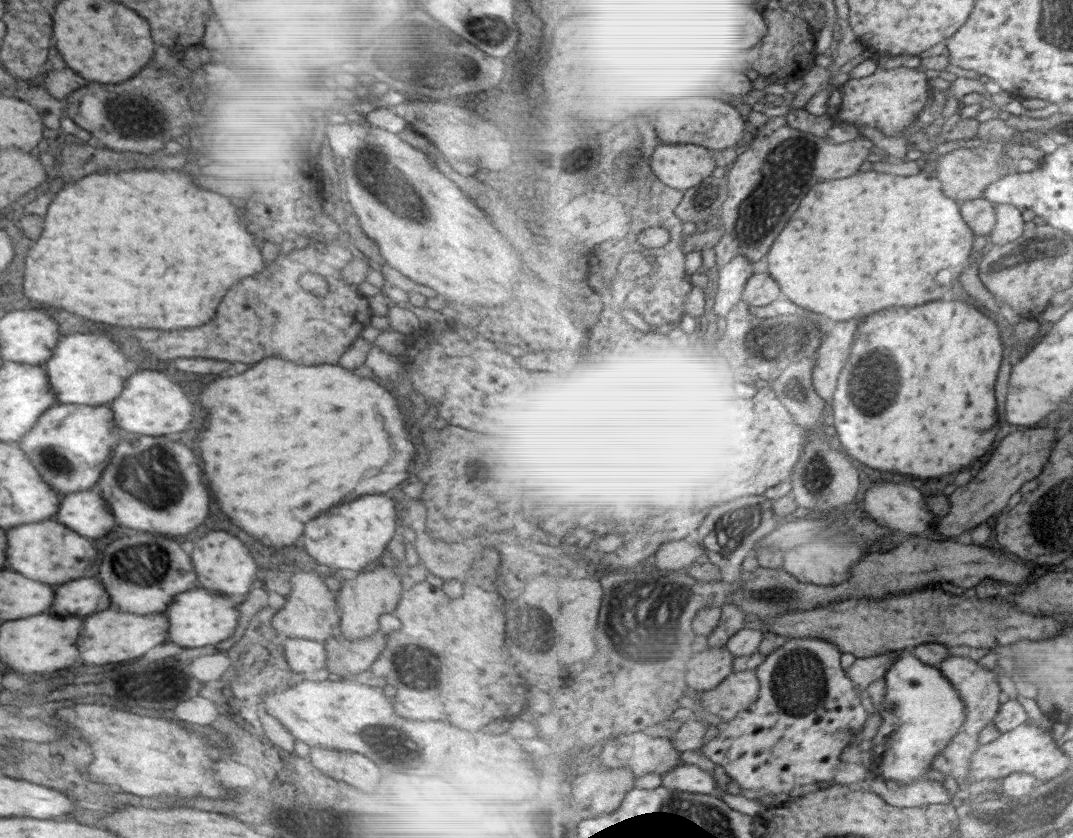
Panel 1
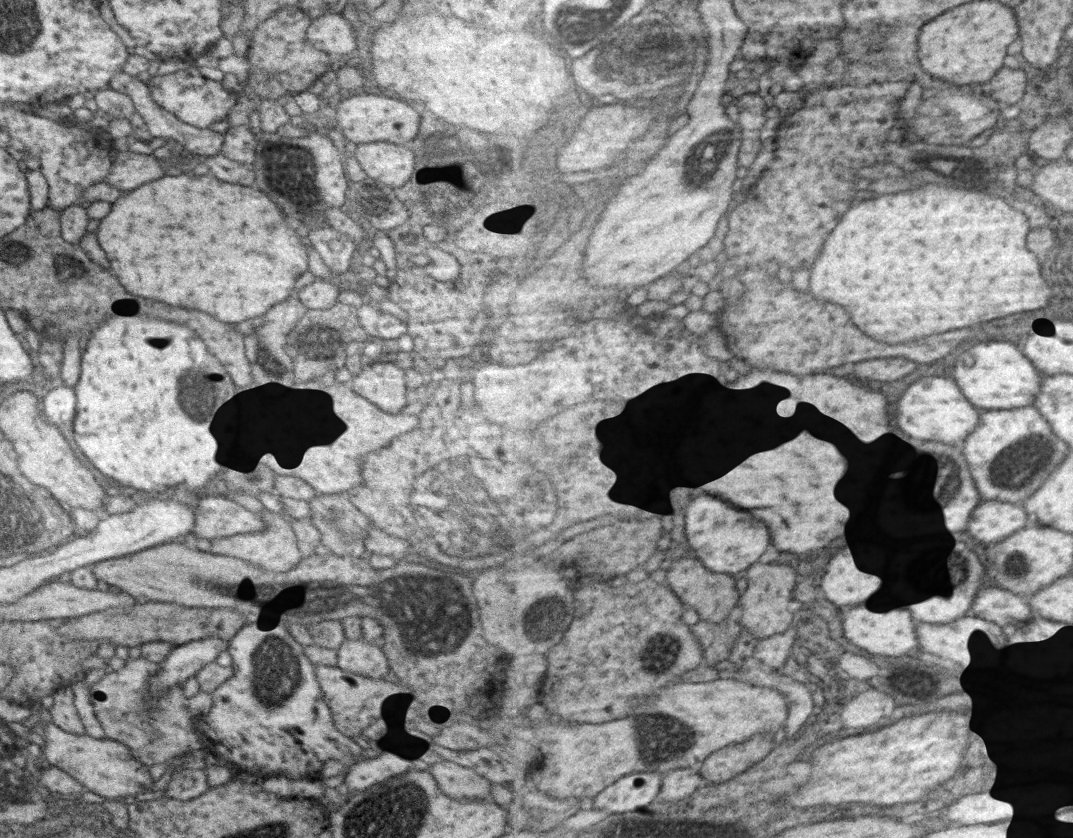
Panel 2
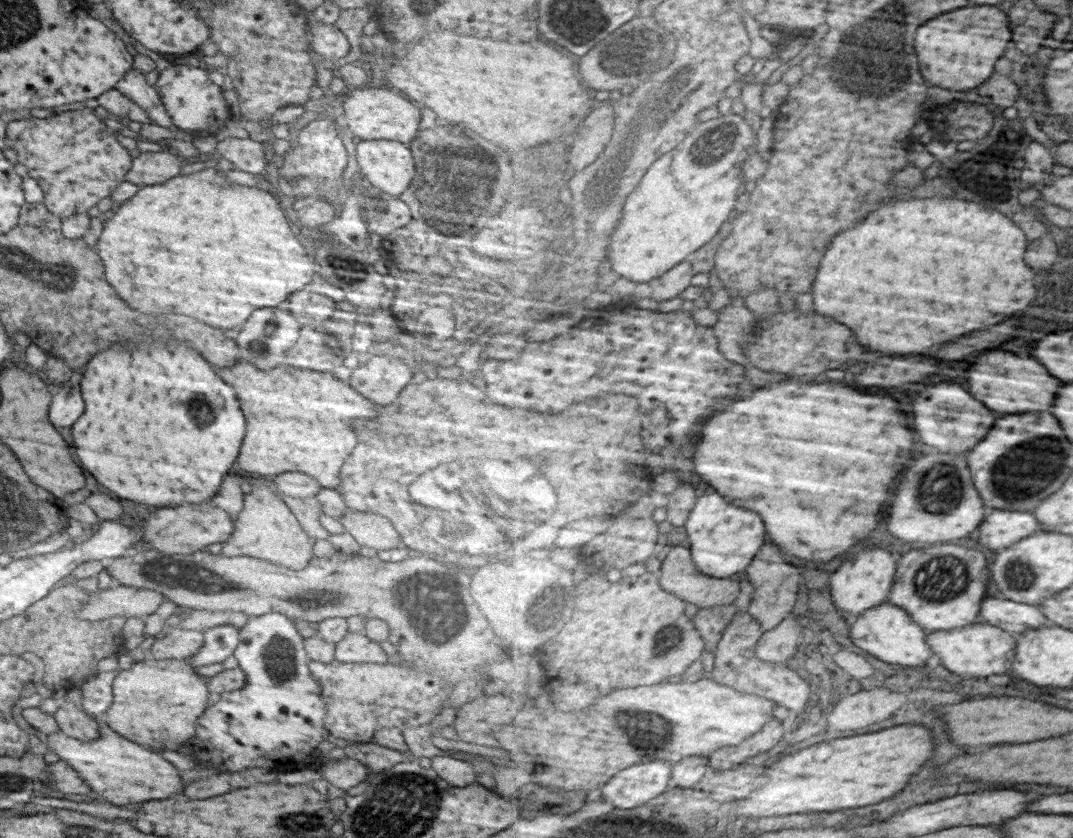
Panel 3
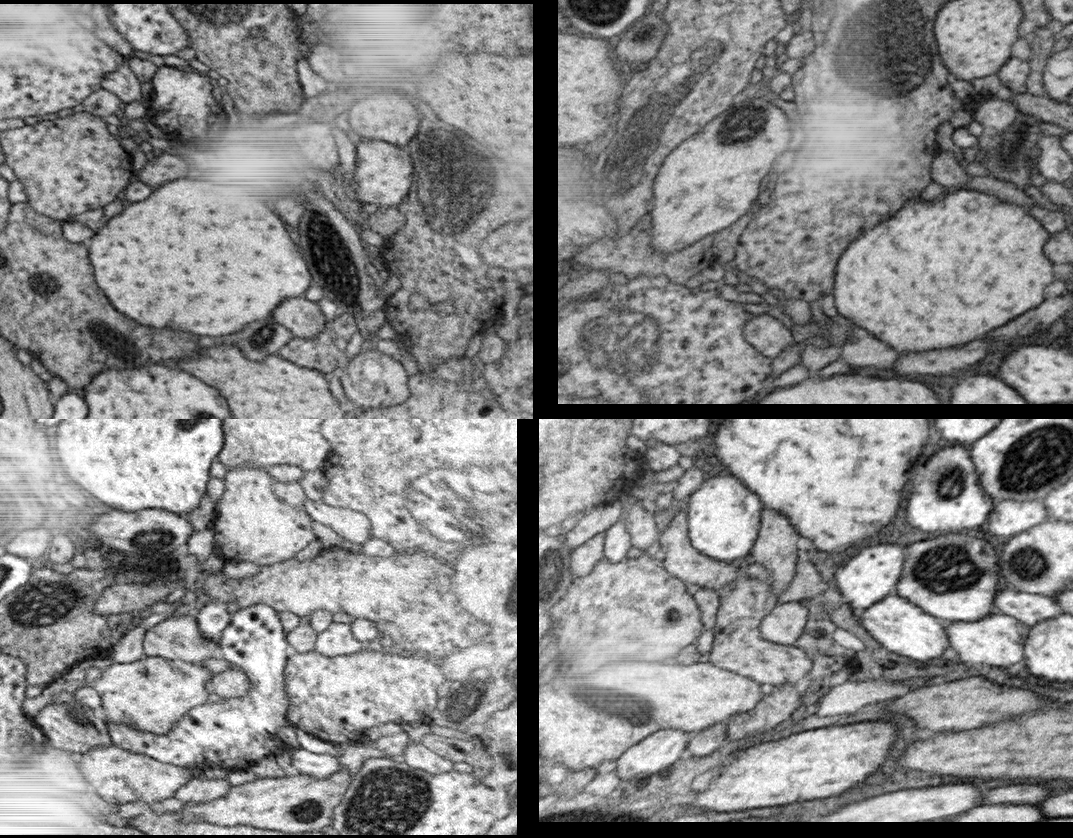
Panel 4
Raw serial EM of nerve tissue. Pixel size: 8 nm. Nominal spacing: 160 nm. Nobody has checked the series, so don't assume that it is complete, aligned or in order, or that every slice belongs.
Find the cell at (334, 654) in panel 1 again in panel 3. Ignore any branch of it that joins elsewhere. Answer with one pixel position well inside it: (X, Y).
(711, 623)

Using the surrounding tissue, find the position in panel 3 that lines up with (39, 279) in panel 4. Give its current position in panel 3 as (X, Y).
(43, 275)

